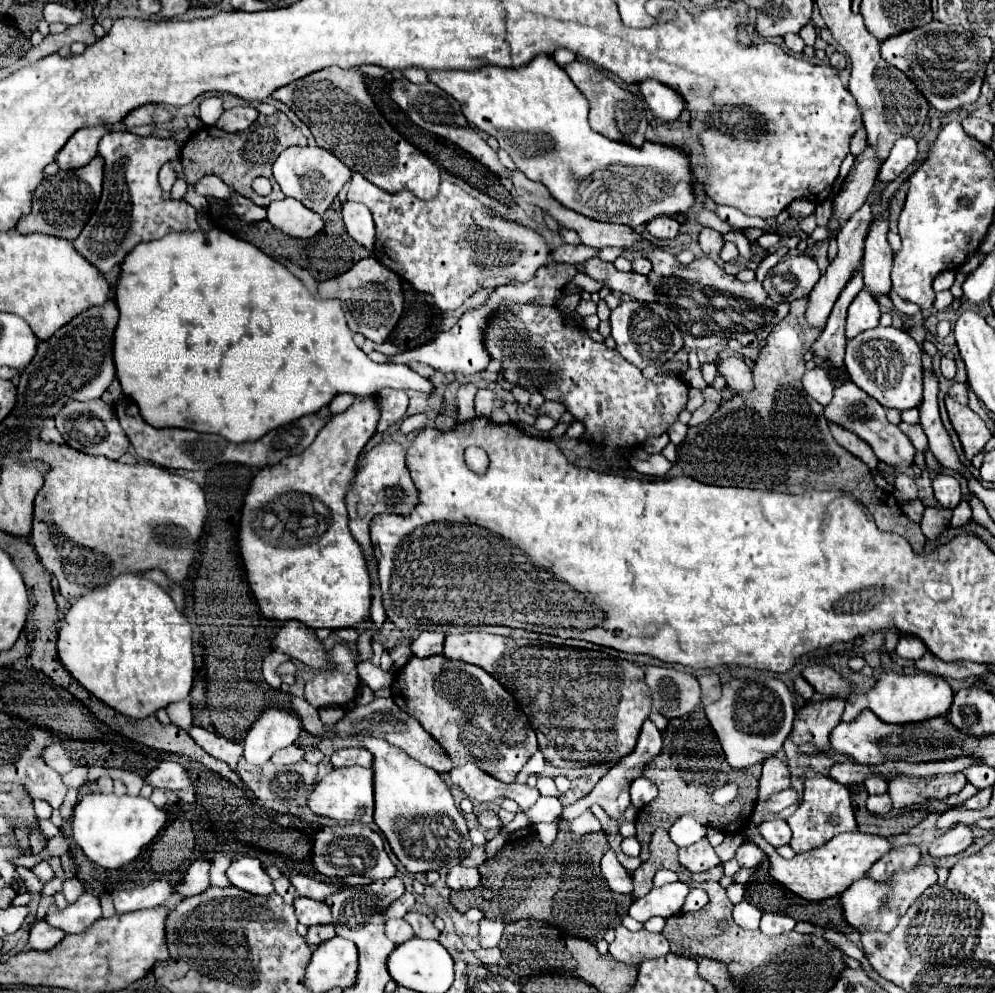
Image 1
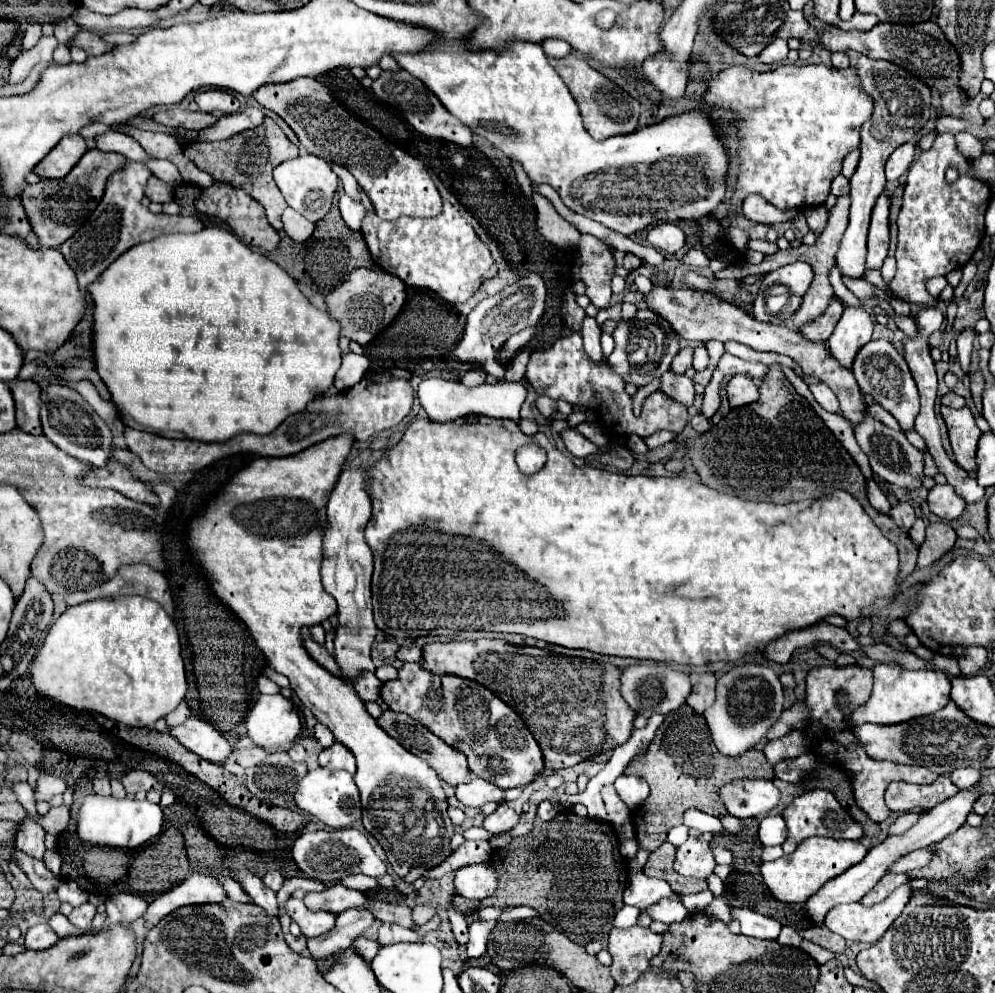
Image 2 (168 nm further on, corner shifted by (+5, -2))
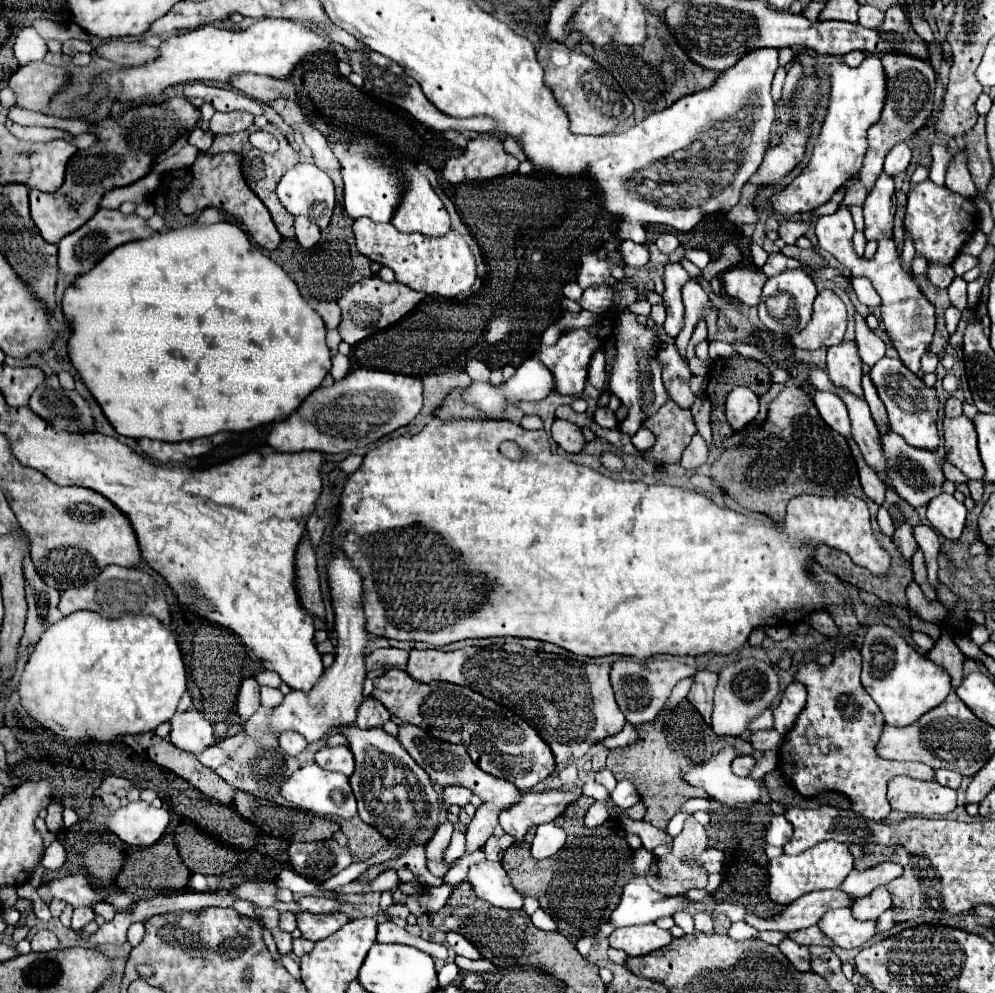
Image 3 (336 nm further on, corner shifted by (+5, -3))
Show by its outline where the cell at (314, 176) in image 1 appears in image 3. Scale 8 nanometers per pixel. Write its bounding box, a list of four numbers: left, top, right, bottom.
[277,163,335,229]

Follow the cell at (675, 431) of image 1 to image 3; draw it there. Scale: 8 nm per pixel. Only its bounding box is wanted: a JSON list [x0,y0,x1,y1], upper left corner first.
[631,429,655,451]

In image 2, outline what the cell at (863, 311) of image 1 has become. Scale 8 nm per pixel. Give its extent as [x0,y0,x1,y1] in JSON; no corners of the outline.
[827,308,873,370]

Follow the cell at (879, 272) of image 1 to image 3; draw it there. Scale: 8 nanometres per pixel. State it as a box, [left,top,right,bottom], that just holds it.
[865,173,895,241]

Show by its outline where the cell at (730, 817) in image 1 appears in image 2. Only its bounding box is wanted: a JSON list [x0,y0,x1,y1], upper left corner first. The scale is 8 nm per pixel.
[625,704,774,852]

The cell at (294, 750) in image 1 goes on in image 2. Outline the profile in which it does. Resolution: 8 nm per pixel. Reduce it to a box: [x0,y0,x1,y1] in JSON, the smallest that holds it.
[229,747,268,767]

